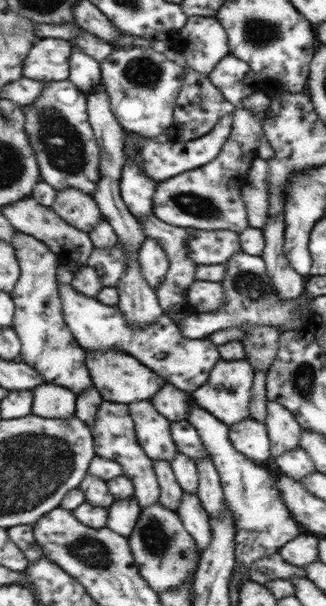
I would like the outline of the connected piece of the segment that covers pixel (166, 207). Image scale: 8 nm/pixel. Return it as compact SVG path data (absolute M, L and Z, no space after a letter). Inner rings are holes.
M237 109L232 116L230 137L210 163L171 177L156 186L152 209L158 219L176 227L197 230L229 229L238 234L249 227L240 190L245 184L252 162L257 158L260 135L264 135L263 124L262 120L248 110Z

